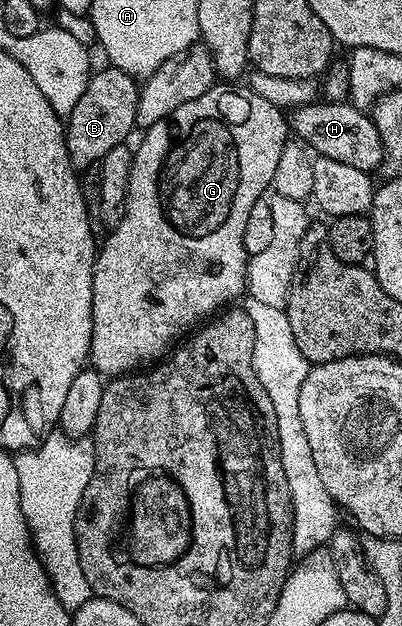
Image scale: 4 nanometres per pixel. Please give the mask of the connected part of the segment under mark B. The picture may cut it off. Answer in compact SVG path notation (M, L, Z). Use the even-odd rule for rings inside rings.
M104 66L99 72L94 71L90 75L88 85L84 88L83 97L79 98L76 103L75 110L67 118L66 140L68 142L68 154L72 160L72 164L79 170L85 167L100 163L115 146L124 143L129 137L128 134L134 131L138 110L138 94L140 87L136 77L130 75L129 72L123 71L121 68L112 66Z

